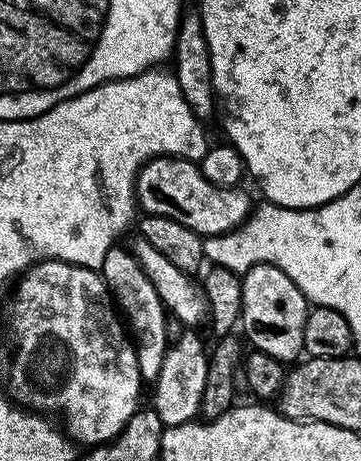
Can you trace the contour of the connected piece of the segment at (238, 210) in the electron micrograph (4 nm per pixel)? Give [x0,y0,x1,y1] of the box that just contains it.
[135,155,253,237]

